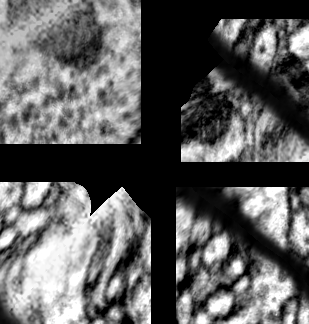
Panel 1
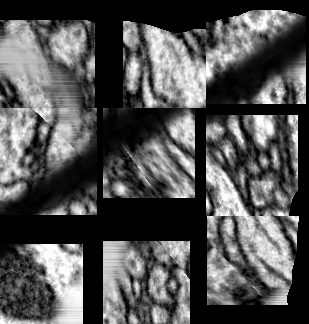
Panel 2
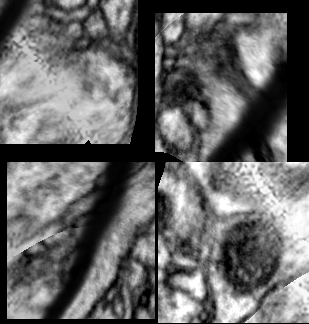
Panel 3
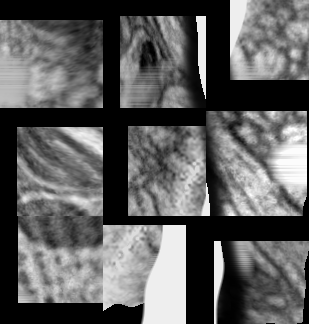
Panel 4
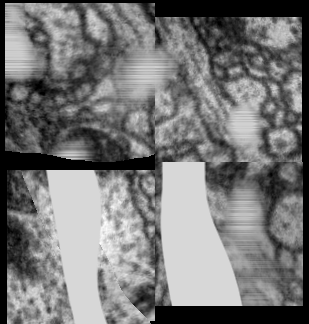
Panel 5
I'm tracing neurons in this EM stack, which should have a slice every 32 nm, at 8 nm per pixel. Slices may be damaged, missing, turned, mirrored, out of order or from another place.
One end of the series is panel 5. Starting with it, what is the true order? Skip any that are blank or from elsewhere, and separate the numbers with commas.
5, 3, 2, 1, 4

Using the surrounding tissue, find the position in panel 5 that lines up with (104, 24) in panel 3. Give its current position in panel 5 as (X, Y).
(284, 70)

